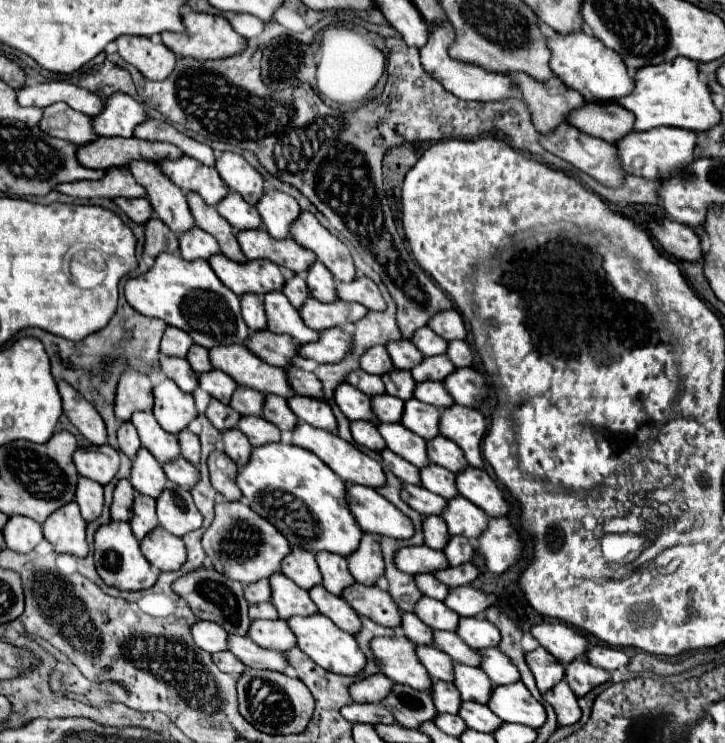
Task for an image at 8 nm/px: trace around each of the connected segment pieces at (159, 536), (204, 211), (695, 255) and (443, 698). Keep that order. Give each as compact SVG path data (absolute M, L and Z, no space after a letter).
M156 528L142 542L142 554L160 572L176 572L186 562L186 548L182 538L172 536L164 528Z
M188 192L186 198L188 198L190 212L192 212L196 224L198 224L204 232L212 234L212 236L218 240L222 254L224 254L226 258L238 262L238 264L248 262L246 256L244 256L242 250L240 250L240 244L238 244L238 240L236 240L234 228L216 212L216 208L214 208L214 206L208 206L208 204L206 204L198 194L194 194L194 192Z
M664 218L662 224L648 224L648 230L658 240L658 244L674 258L690 262L702 258L702 244L692 228Z
M434 682L432 698L440 714L458 714L462 704L460 692L456 692L456 686L450 682Z

